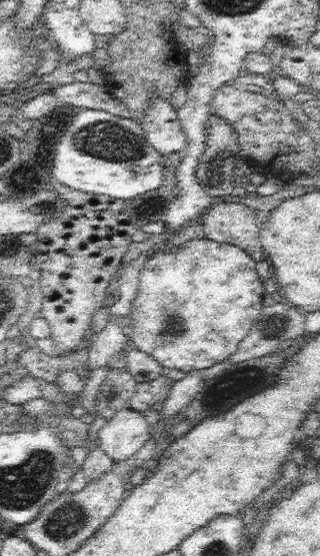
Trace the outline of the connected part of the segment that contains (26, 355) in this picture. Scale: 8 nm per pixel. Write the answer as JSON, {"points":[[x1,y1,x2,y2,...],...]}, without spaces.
{"points":[[29,344,27,350,23,350,16,356,16,361,26,367,28,374,34,379,41,378,54,383,54,379,59,373,65,373,85,365,88,361,88,350,77,350,71,354,49,356,36,345,33,347]]}

